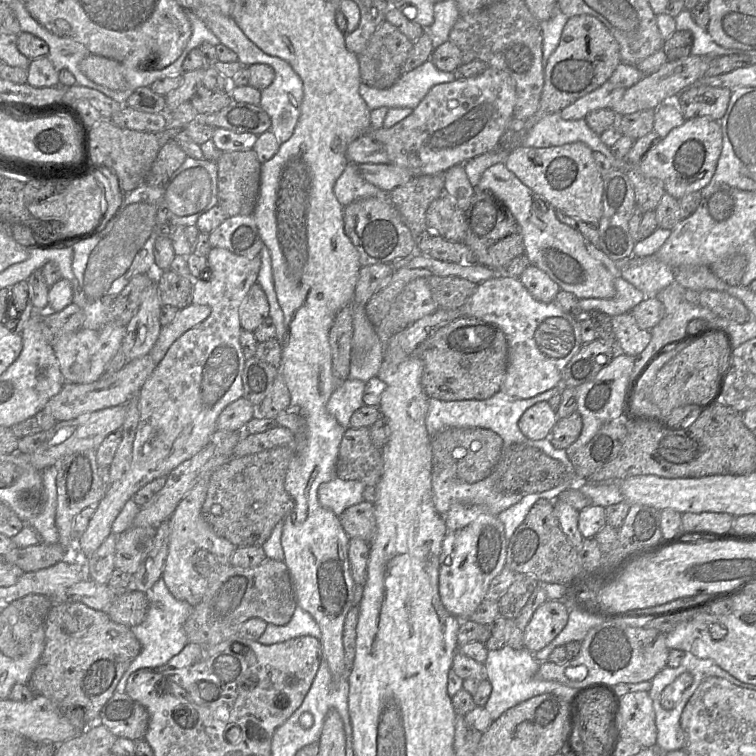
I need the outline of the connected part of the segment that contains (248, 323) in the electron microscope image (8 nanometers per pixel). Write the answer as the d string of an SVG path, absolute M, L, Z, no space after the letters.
M254 283L240 307L240 325L243 330L253 332L269 316L269 304L261 286Z

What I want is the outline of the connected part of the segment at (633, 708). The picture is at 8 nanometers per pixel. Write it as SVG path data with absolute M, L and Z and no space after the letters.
M629 692L621 697L620 724L623 740L636 741L643 748L656 744L655 712L648 692Z

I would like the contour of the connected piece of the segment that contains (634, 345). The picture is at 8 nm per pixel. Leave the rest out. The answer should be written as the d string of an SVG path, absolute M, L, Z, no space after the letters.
M631 312L616 315L611 320L620 352L638 357L651 340L650 330L641 329Z

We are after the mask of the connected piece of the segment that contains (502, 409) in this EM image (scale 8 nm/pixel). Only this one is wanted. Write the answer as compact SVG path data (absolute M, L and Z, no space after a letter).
M558 385L537 396L528 399L515 399L502 391L497 392L492 397L485 400L458 400L458 401L442 401L433 398L428 400L428 411L425 419L425 426L429 435L434 436L436 433L448 428L485 428L494 431L503 439L505 448L516 444L527 444L535 447L551 458L559 460L567 469L566 479L553 489L541 492L541 498L554 501L558 495L571 488L582 480L578 480L573 465L566 454L565 449L555 448L548 438L542 440L531 440L523 435L518 426L518 421L523 413L534 404L542 401L548 401L552 396L561 393L563 385Z

